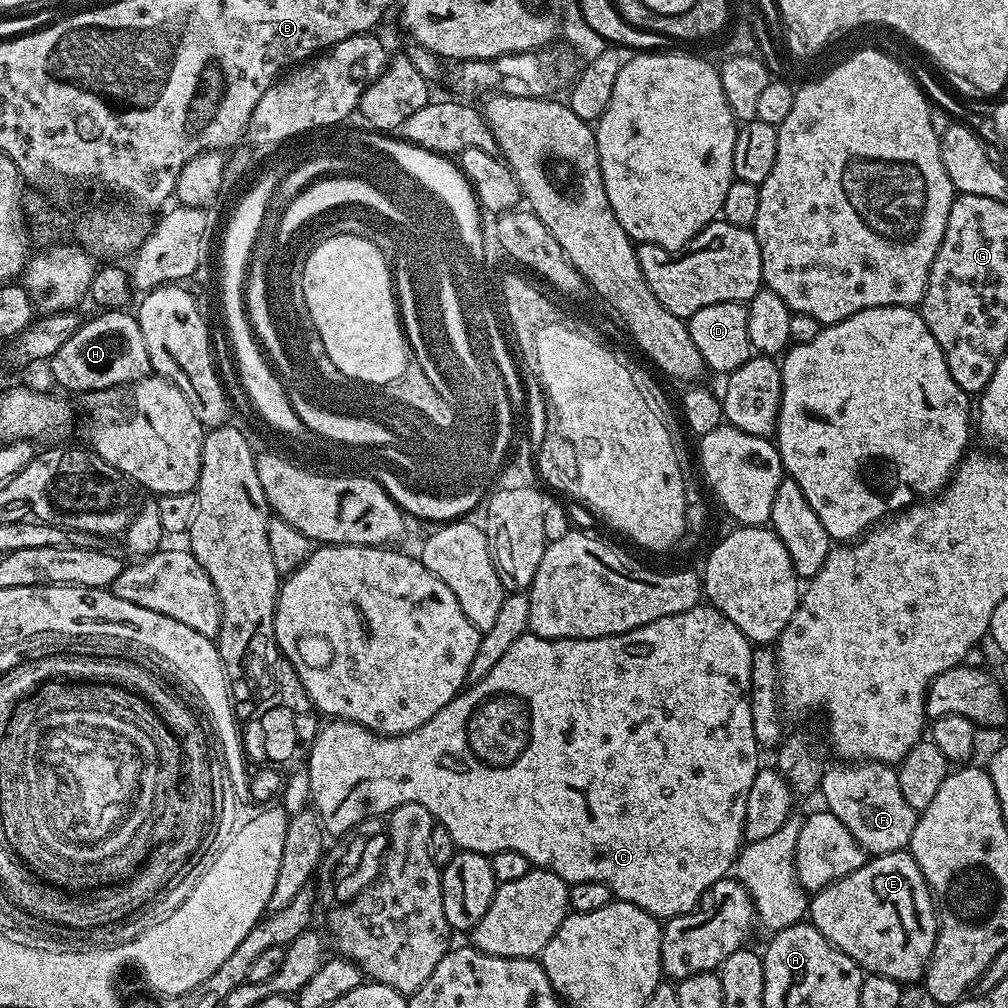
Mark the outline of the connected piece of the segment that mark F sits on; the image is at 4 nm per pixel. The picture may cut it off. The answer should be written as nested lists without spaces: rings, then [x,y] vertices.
[[[877,760],[836,762],[833,768],[825,767],[818,792],[824,795],[823,807],[850,830],[869,857],[902,852],[911,845],[918,814],[906,802],[893,765],[879,764]]]

